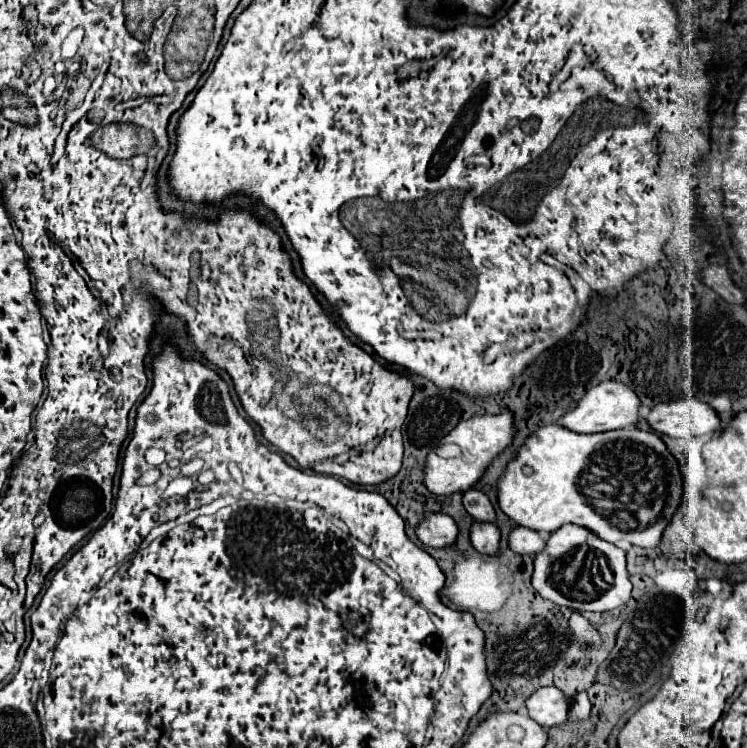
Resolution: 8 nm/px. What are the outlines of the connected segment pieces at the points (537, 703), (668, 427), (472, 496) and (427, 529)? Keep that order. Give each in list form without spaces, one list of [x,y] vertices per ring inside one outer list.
[[[539,688],[525,702],[529,718],[533,718],[539,726],[559,726],[567,722],[569,716],[569,700],[557,688]]]
[[[695,398],[671,400],[651,408],[647,424],[653,432],[665,434],[669,438],[685,436],[709,436],[719,428],[717,412]]]
[[[467,490],[463,494],[463,506],[465,510],[479,522],[495,522],[495,510],[489,502],[489,498],[479,490]]]
[[[429,512],[429,514],[423,514],[423,520],[415,526],[415,534],[425,546],[443,548],[455,542],[457,524],[449,514]]]

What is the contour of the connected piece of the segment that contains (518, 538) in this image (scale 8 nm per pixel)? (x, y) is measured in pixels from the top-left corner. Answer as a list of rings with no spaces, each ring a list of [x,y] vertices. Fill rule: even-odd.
[[[513,526],[509,538],[507,538],[509,548],[515,554],[527,554],[527,556],[535,556],[537,552],[543,550],[545,538],[539,536],[539,532],[535,530],[527,530],[523,526]]]

